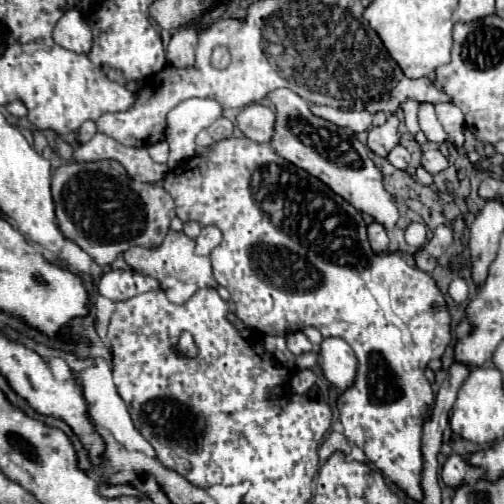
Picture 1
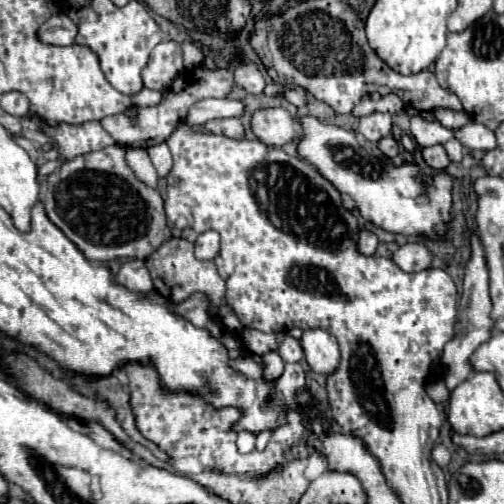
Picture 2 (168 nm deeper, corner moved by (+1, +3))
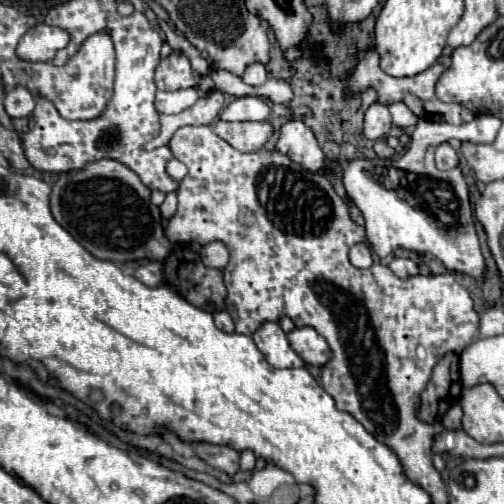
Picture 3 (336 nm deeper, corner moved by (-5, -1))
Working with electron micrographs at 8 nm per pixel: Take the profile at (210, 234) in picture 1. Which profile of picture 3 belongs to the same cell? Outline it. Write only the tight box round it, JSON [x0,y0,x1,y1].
[201,241,229,269]

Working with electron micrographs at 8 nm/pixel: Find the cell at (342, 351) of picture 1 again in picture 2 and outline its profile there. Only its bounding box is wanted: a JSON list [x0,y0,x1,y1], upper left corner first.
[299,329,341,375]

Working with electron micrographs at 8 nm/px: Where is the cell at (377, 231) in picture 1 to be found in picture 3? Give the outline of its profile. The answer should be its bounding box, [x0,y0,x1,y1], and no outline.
[349,241,373,269]

